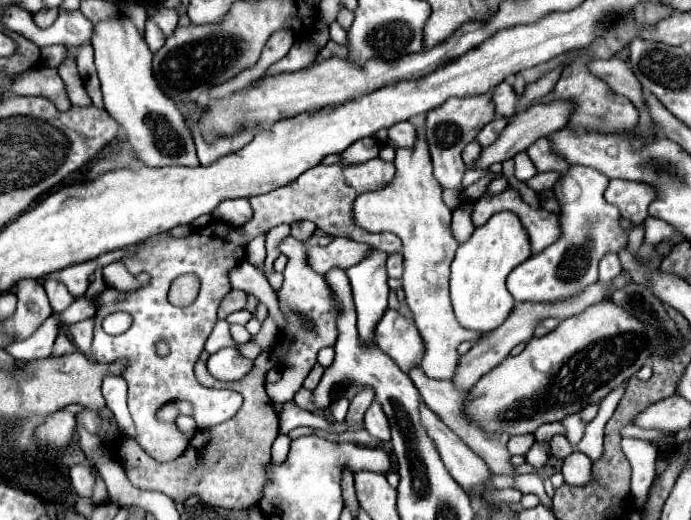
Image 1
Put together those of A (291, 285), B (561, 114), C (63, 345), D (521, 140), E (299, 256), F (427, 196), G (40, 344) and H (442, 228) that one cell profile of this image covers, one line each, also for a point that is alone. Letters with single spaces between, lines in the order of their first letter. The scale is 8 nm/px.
A E
B D
C
F H
G

